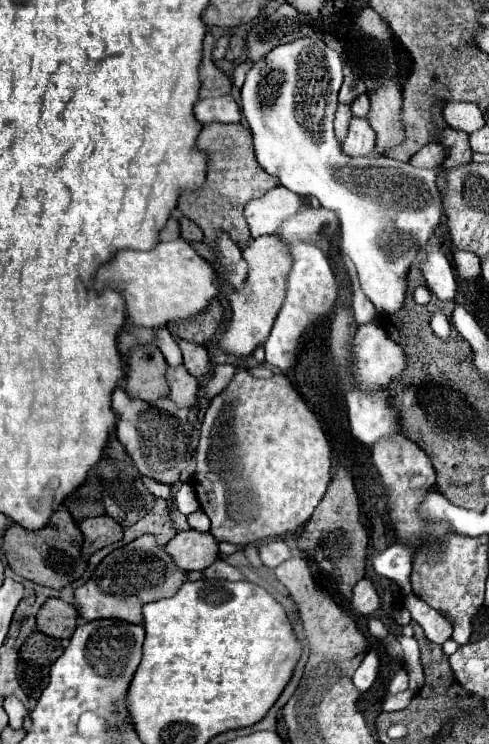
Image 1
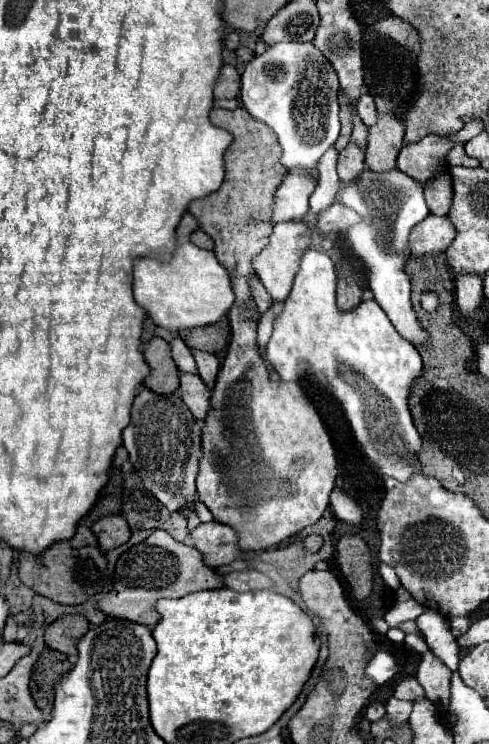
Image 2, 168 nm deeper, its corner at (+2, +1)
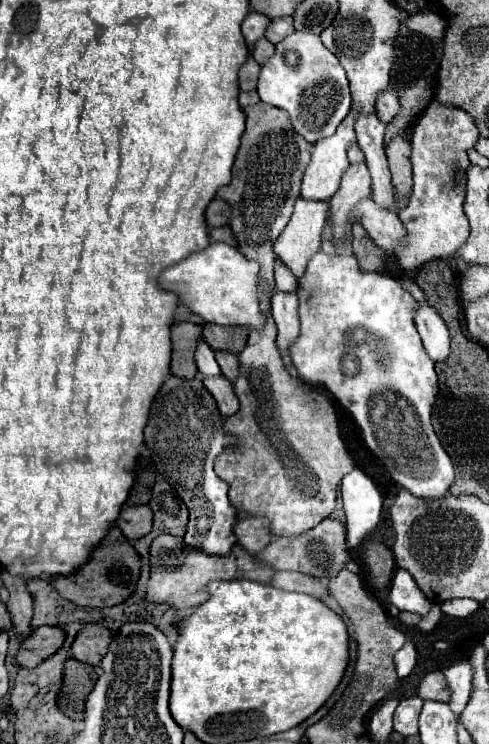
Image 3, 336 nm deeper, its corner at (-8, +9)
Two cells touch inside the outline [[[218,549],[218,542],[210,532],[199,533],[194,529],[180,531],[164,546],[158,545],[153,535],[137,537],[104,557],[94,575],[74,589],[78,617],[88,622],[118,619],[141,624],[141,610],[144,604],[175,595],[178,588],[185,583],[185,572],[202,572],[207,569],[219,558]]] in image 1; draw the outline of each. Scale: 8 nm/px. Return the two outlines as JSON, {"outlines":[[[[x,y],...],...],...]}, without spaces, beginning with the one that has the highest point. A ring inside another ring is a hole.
{"outlines":[[[[194,529],[180,531],[163,548],[176,567],[185,572],[202,572],[220,555],[215,537],[210,532],[199,533]]],[[[153,535],[137,537],[124,547],[114,549],[100,561],[95,573],[86,583],[74,589],[78,617],[92,622],[100,619],[118,619],[141,624],[142,607],[146,603],[172,597],[185,583],[185,571],[178,569],[172,557],[157,544]]]]}

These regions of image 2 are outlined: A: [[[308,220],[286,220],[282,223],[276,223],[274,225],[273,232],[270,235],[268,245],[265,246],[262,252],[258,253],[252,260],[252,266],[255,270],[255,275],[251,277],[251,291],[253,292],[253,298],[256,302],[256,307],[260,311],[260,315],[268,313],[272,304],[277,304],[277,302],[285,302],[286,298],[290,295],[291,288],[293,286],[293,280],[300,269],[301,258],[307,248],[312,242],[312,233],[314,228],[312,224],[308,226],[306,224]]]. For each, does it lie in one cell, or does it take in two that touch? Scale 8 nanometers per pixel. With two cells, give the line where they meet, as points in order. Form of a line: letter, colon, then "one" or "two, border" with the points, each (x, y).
A: two, border (256, 274), (270, 296), (272, 303)

